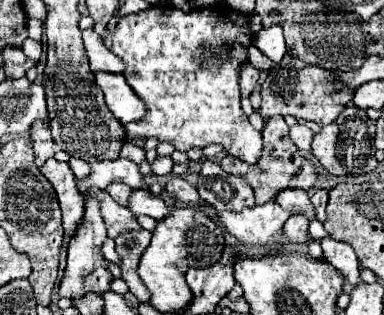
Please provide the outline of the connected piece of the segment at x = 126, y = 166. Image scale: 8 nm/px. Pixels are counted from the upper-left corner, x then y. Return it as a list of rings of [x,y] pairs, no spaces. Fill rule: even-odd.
[[[103,160],[91,164],[91,174],[77,180],[77,188],[79,192],[87,194],[89,190],[105,190],[111,182],[123,182],[135,190],[143,186],[143,176],[139,172],[139,166],[131,160]]]

